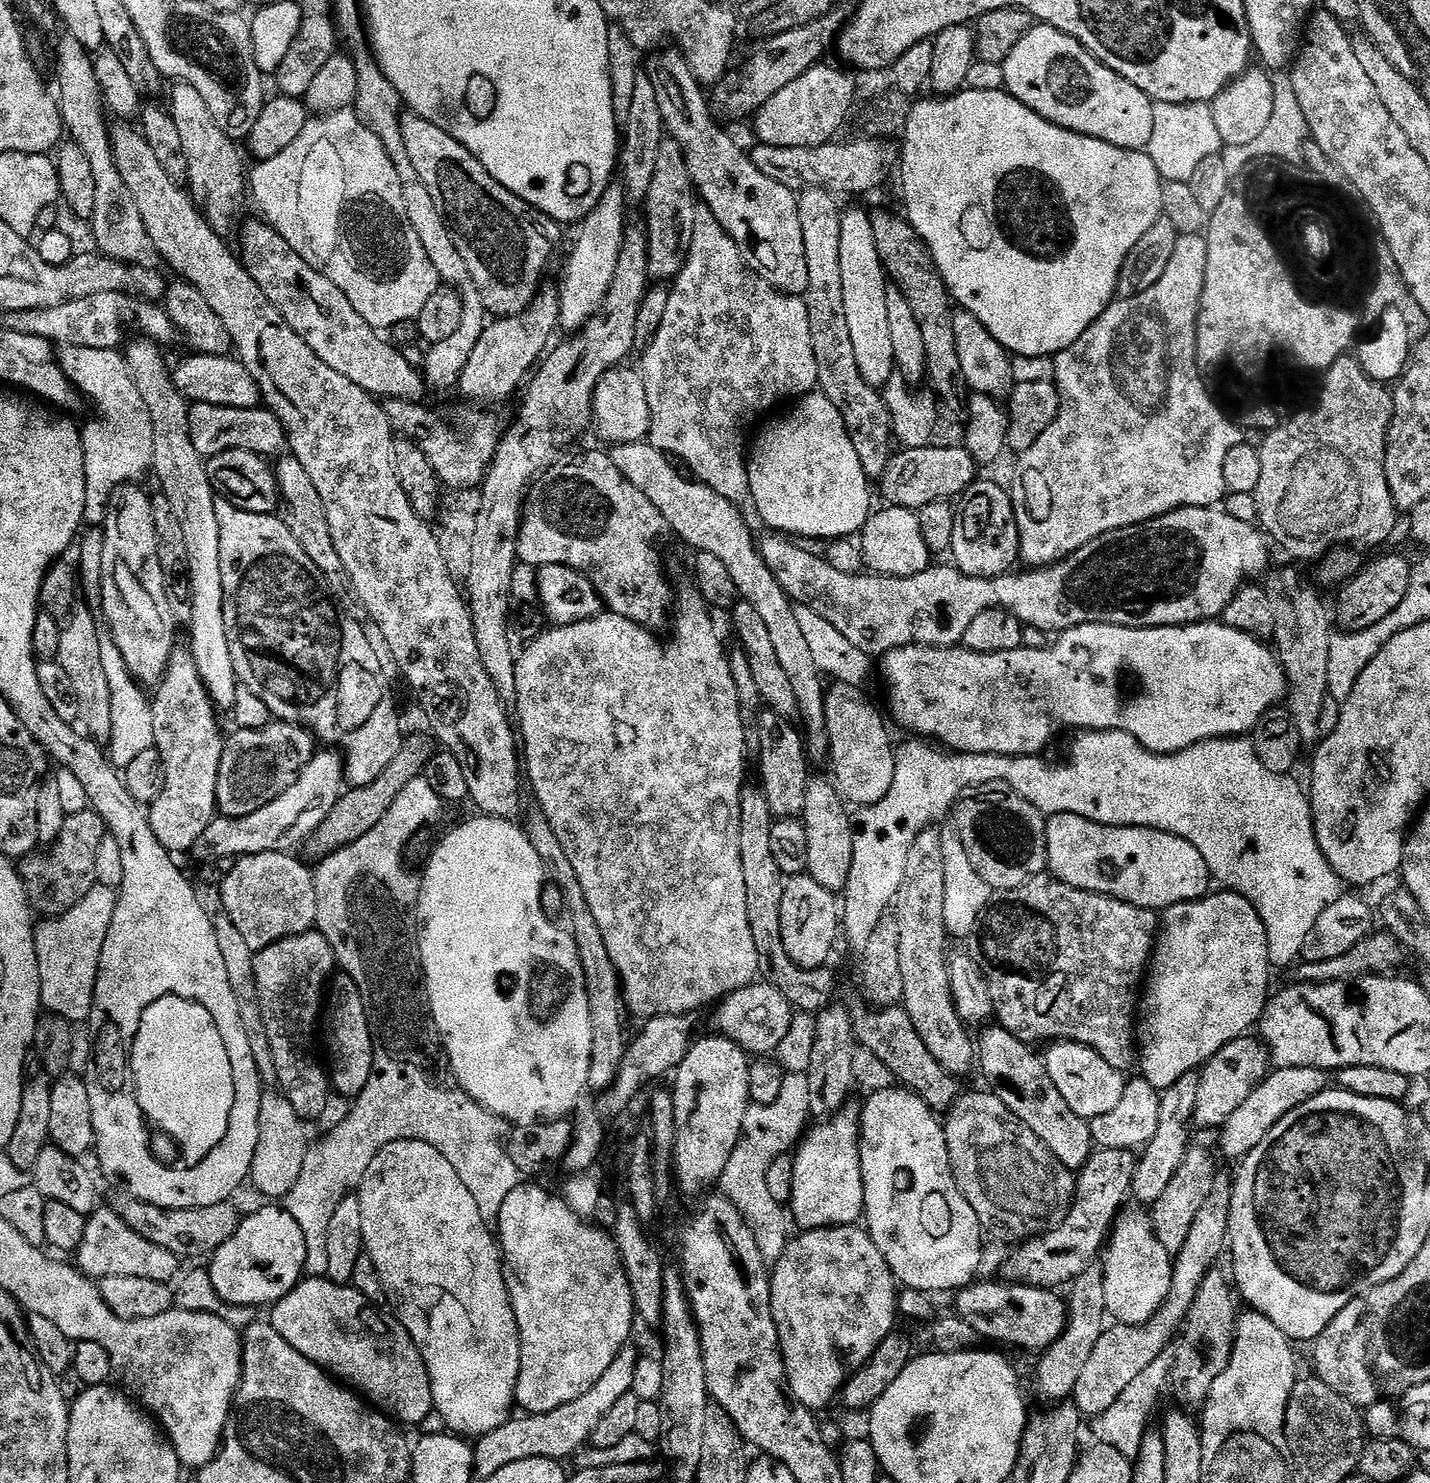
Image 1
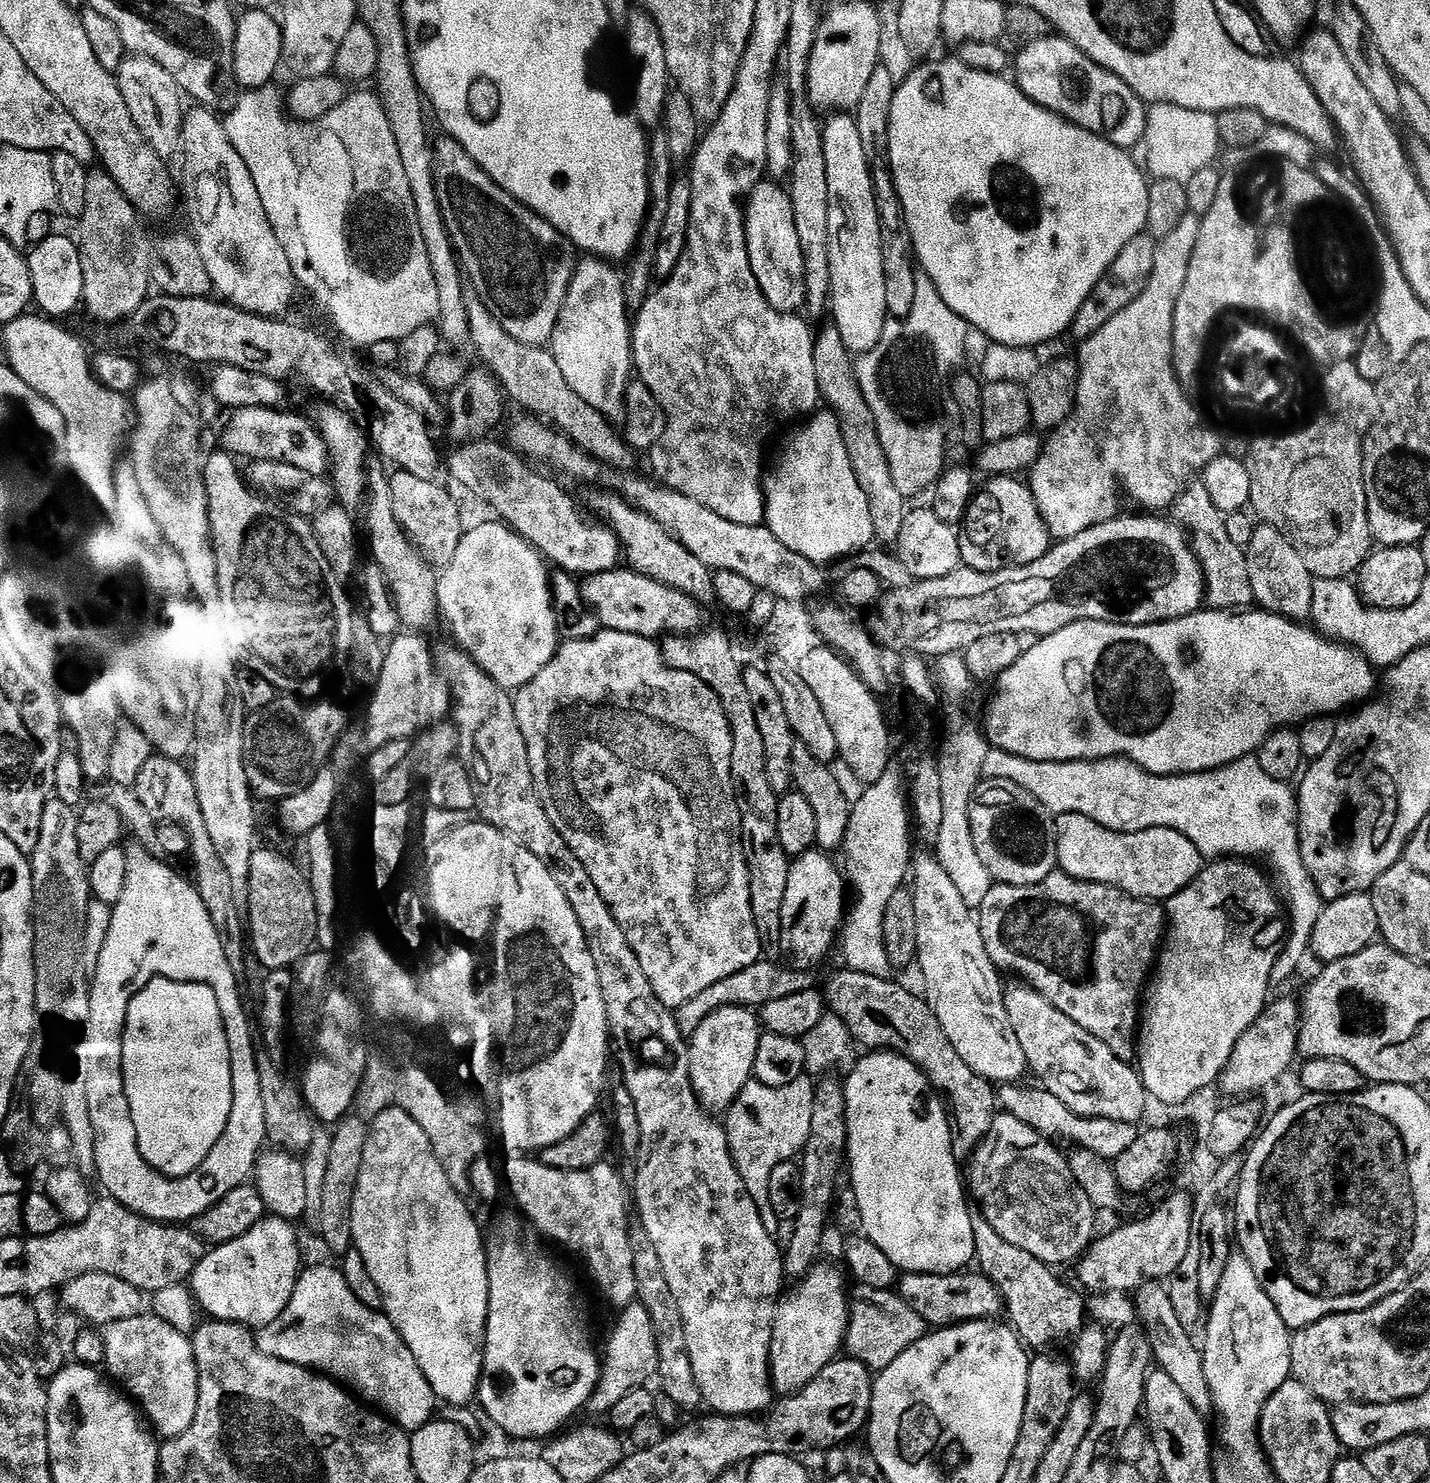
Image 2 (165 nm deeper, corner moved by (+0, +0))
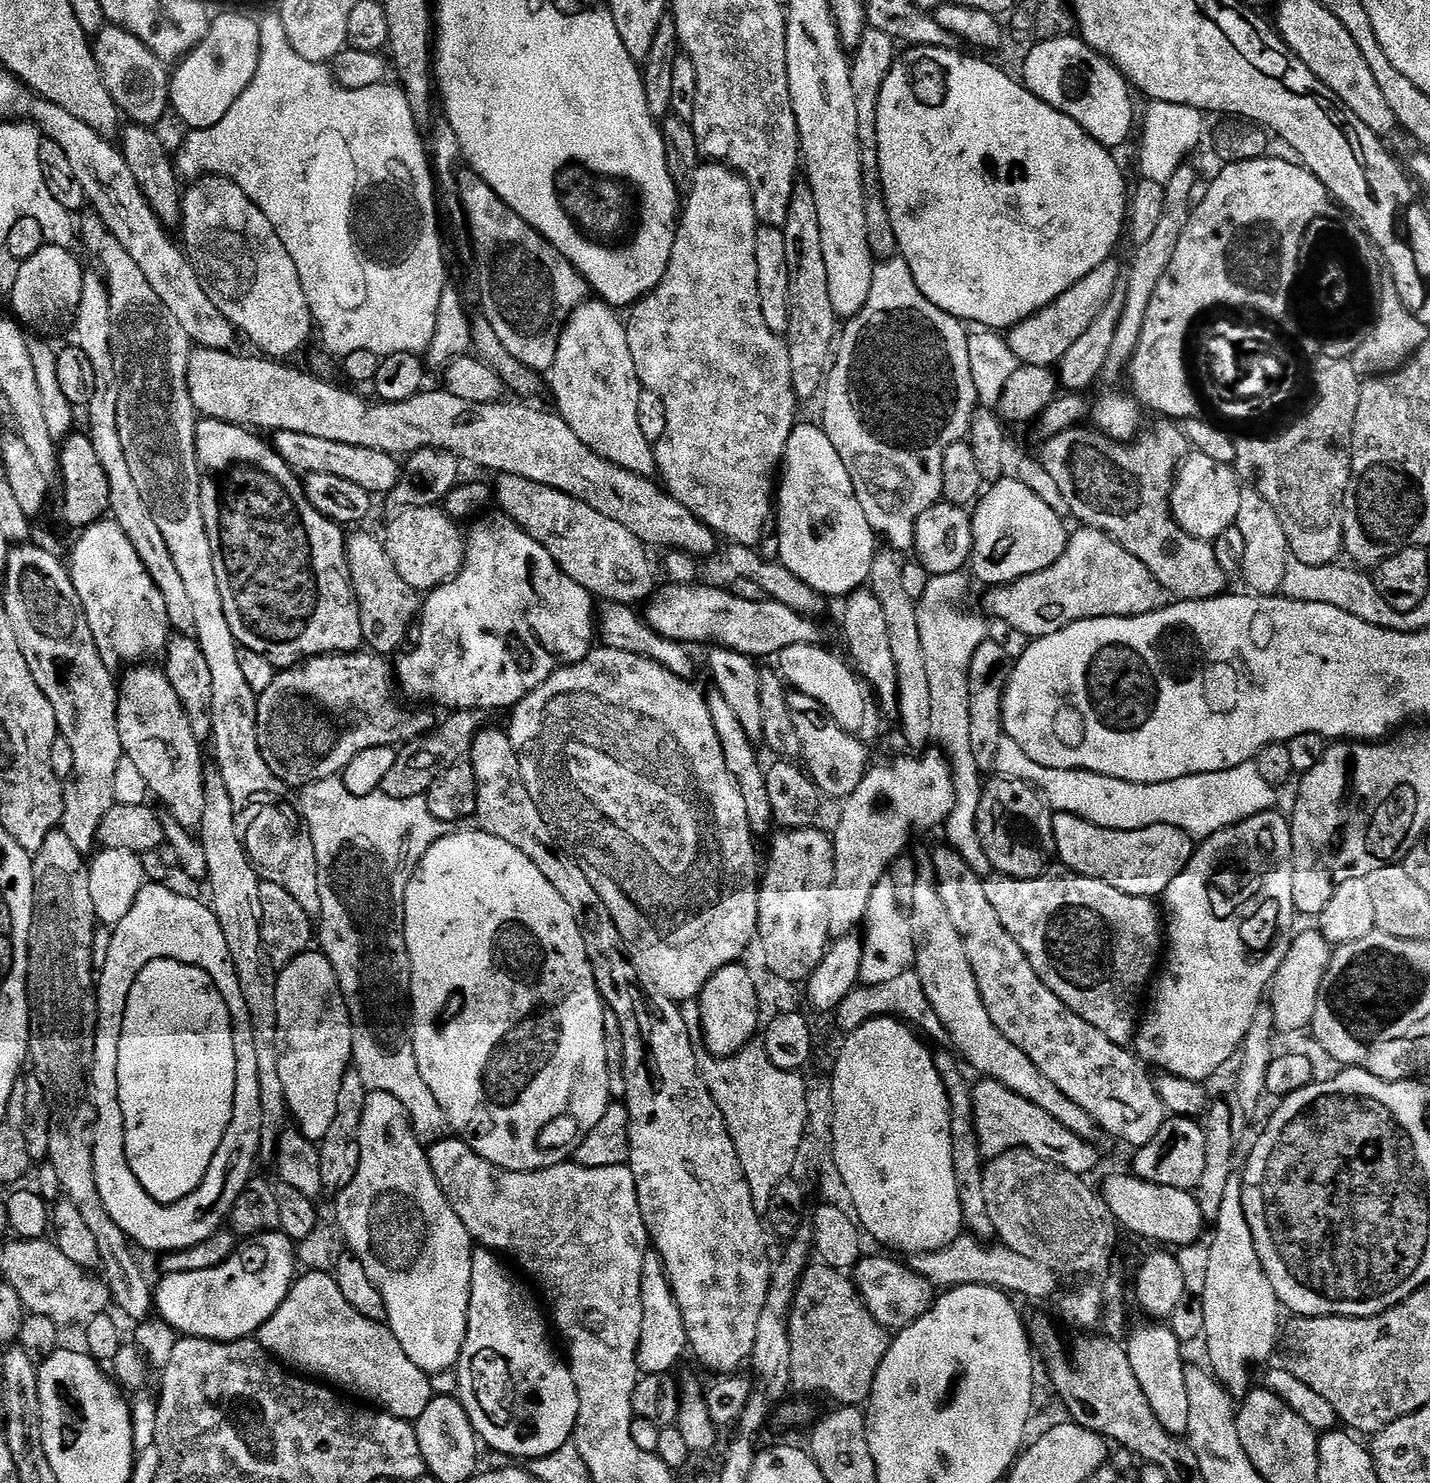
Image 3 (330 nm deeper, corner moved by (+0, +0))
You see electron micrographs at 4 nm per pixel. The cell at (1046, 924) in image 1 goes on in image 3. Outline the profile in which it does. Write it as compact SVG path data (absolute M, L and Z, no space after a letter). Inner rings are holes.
M1063 866L1057 867L1057 869L1057 872L1052 872L1053 870L1045 871L1044 875L1035 876L1032 880L1019 880L1013 876L1002 876L999 874L989 875L984 880L986 899L990 901L990 906L994 906L994 910L998 914L998 922L1002 922L1002 926L1006 926L1006 934L1010 934L1010 938L1014 938L1014 942L1018 942L1018 946L1022 946L1022 954L1026 954L1026 958L1030 962L1034 974L1038 974L1038 978L1042 978L1044 985L1071 1012L1078 1014L1078 1018L1090 1022L1090 1026L1094 1026L1094 1030L1102 1030L1102 1034L1106 1034L1106 1038L1110 1038L1110 1042L1121 1046L1131 1045L1136 1039L1136 1029L1138 1027L1138 1012L1136 1016L1136 1007L1139 1006L1140 999L1142 999L1141 1004L1145 999L1146 989L1149 987L1148 979L1151 976L1153 979L1154 973L1157 971L1158 965L1162 960L1162 949L1166 944L1166 936L1162 931L1161 909L1158 907L1155 899L1147 896L1122 894L1122 890L1114 890L1114 886L1110 886L1101 880L1080 876L1078 873L1072 872L1069 868Z

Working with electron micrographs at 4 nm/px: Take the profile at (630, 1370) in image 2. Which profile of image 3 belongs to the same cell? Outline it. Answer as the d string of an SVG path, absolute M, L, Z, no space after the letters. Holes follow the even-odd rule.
M655 1250L649 1251L642 1266L642 1332L638 1342L636 1361L645 1376L669 1374L672 1367L689 1351L686 1328L682 1322L682 1312L678 1310L676 1299L668 1276L664 1273L664 1264Z

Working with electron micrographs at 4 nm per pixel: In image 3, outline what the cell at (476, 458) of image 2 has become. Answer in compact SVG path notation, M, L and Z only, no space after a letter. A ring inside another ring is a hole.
M503 474L495 480L494 504L500 507L497 509L542 545L557 566L597 601L639 606L652 599L658 583L648 561L649 549L626 526L602 518L584 502L553 488Z

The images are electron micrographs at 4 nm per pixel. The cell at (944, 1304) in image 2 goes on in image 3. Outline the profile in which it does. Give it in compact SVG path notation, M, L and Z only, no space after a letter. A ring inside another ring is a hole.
M865 1255L861 1258L854 1269L854 1283L874 1322L889 1330L899 1330L910 1327L918 1322L918 1318L925 1316L936 1301L938 1292L926 1278L912 1271L911 1267L904 1265L903 1268L898 1261L891 1260L896 1258L888 1256Z

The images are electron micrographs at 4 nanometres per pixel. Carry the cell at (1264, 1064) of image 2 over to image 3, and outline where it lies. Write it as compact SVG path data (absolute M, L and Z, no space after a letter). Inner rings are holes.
M1317 929L1302 932L1293 937L1290 950L1282 960L1268 992L1274 1008L1275 1031L1280 1034L1300 1032L1303 1028L1305 1031L1311 1025L1314 1006L1318 1006L1318 990L1332 958L1332 946Z

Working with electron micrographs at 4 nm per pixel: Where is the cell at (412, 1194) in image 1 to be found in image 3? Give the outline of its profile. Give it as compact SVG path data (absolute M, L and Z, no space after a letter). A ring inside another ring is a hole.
M381 1092L368 1093L366 1106L362 1106L362 1118L356 1135L356 1147L360 1150L360 1161L358 1162L358 1170L354 1174L354 1182L350 1182L350 1186L346 1186L335 1197L336 1220L340 1223L341 1232L339 1235L341 1237L344 1235L348 1239L347 1251L356 1256L358 1262L362 1262L362 1270L366 1270L366 1274L370 1277L370 1282L374 1282L378 1294L382 1294L382 1302L386 1306L386 1314L388 1315L386 1321L388 1329L392 1331L394 1338L398 1338L398 1346L402 1346L406 1358L410 1362L414 1362L414 1366L418 1366L429 1374L453 1371L460 1363L462 1346L466 1342L470 1286L472 1285L472 1250L474 1247L472 1235L466 1230L466 1226L462 1226L462 1218L458 1218L458 1214L454 1214L454 1206L450 1206L446 1194L442 1194L442 1190L434 1178L434 1172L430 1170L425 1145L412 1129L412 1120L408 1117L408 1111L404 1109L402 1102L398 1102L398 1098Z

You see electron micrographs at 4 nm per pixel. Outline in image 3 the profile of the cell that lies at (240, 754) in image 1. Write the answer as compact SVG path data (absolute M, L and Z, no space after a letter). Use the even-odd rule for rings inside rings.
M361 650L351 654L329 654L327 656L313 656L310 660L305 660L302 664L297 664L295 668L286 668L277 671L274 682L265 692L259 693L256 702L256 729L258 730L258 750L262 750L262 758L266 760L266 766L270 766L270 774L278 778L287 788L293 790L303 790L308 784L313 784L319 780L330 780L339 777L358 754L369 752L375 748L390 748L393 746L403 746L411 741L419 740L431 733L437 727L438 720L435 720L428 712L420 712L417 716L411 716L406 709L400 705L401 697L398 695L398 681L393 665L385 657L369 654Z

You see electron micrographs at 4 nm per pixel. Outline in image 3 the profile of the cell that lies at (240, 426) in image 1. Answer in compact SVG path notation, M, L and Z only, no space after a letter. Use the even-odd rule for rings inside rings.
M289 432L275 433L274 449L297 474L334 474L334 478L346 478L346 482L354 482L354 486L362 486L362 490L373 494L391 494L400 481L401 461L382 450L346 446L346 442L329 442L326 438L310 438L308 434Z

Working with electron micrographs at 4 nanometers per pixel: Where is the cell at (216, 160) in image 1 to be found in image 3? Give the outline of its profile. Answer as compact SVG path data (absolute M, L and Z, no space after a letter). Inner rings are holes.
M205 176L193 184L196 185L182 196L182 248L192 263L194 274L198 274L206 298L214 302L243 339L245 336L250 343L257 344L265 357L284 362L288 360L287 356L298 355L307 346L308 339L314 336L314 321L294 258L286 254L286 246L282 246L266 214L262 214L262 210L258 210L254 201L232 180L224 176Z

